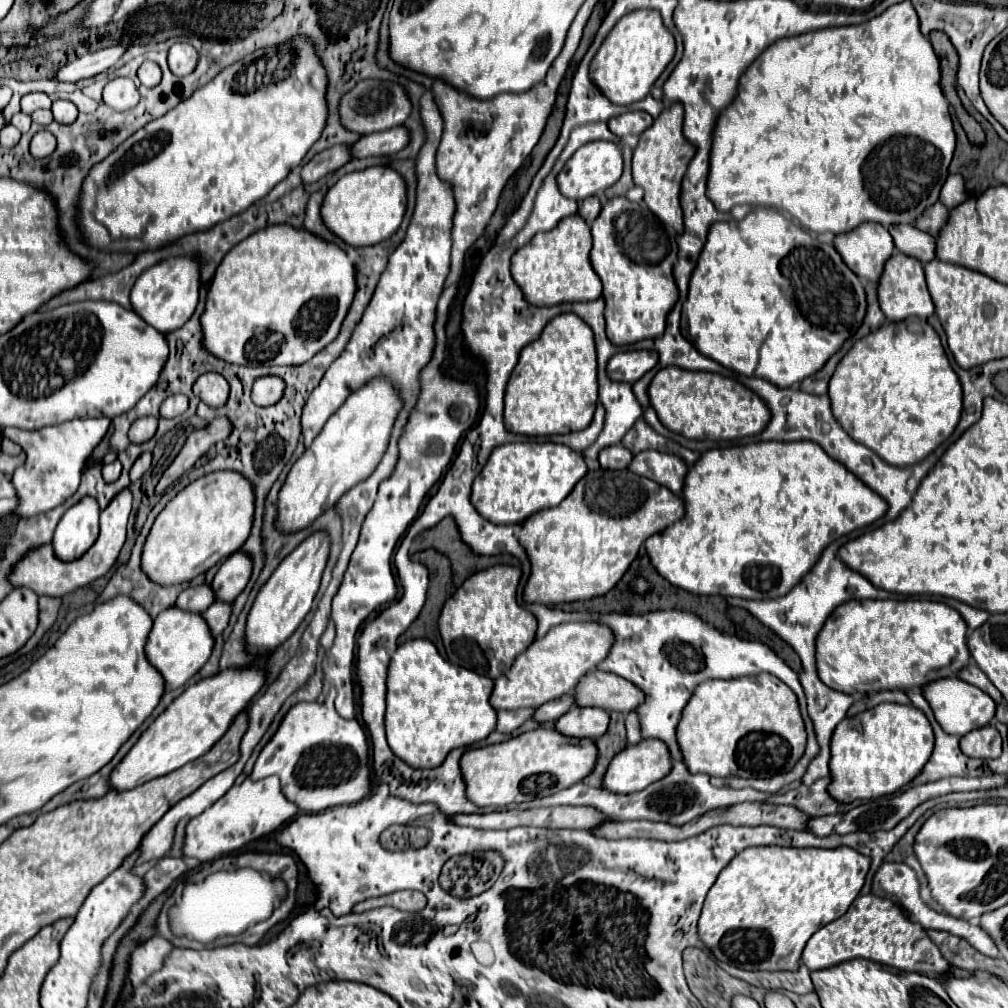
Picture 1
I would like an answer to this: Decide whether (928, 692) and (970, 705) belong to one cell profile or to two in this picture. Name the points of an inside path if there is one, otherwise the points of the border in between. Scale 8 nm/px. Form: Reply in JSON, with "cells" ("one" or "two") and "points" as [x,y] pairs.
{"cells":"one","points":[[949,699]]}

